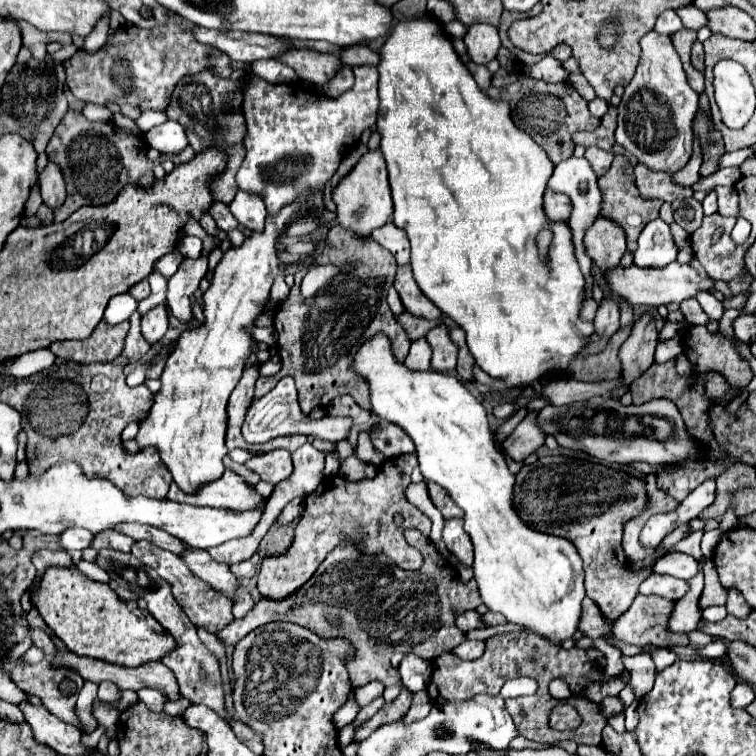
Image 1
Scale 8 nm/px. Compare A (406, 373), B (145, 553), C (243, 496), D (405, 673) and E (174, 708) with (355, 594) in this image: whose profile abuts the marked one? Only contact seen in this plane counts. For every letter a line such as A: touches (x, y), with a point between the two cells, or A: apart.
A: touches (478, 590)
B: touches (226, 625)
C: apart
D: touches (417, 655)
E: apart

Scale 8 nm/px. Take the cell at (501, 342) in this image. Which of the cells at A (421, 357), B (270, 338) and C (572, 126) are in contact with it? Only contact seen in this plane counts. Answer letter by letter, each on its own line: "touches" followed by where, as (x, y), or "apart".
A: apart
B: apart
C: touches (520, 127)

